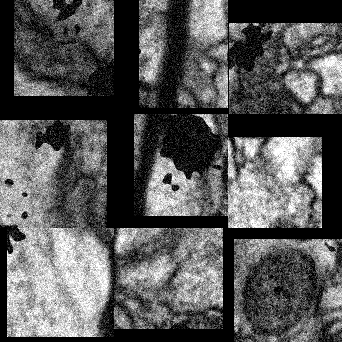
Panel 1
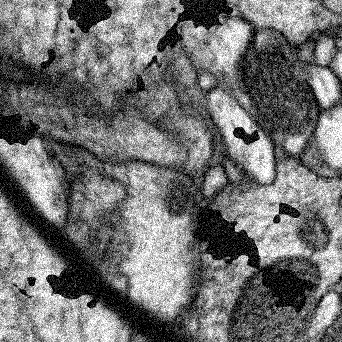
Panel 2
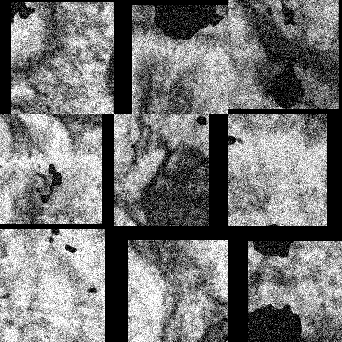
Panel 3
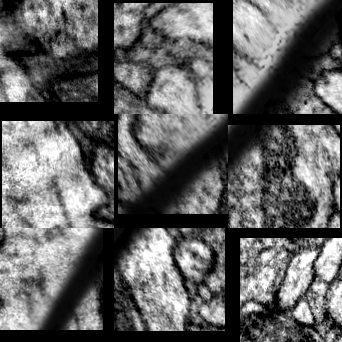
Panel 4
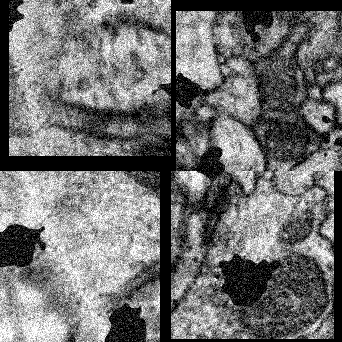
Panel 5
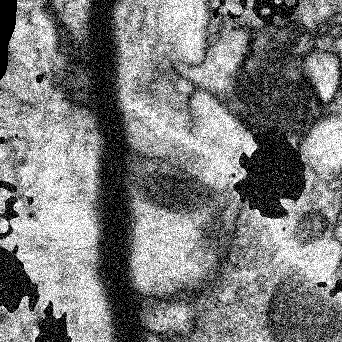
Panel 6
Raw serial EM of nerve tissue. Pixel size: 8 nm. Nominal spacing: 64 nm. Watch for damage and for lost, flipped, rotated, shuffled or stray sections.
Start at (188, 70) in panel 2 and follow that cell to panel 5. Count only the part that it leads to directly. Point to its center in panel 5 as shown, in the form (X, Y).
(198, 137)

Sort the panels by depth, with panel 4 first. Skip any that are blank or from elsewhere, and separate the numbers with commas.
4, 2, 3, 6, 1, 5

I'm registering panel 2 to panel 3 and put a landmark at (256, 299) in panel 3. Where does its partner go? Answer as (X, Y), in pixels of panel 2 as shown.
(70, 71)

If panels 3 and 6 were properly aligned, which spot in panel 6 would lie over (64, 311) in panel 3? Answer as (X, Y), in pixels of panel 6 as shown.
(89, 308)

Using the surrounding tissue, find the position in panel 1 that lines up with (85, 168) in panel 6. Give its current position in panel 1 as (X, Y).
(30, 158)

